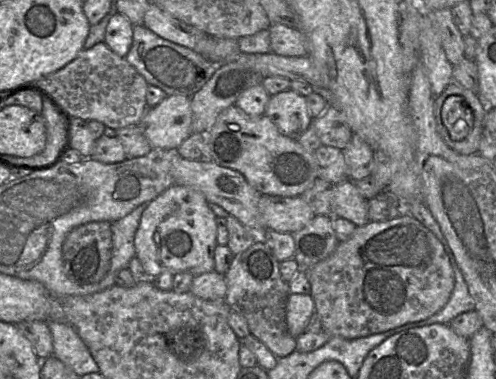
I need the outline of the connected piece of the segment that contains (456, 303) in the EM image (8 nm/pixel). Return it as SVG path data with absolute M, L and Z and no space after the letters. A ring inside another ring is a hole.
M445 247L444 249L454 274L454 288L448 302L440 311L425 320L411 322L412 324L409 324L408 326L394 328L393 335L410 328L423 327L435 323L448 325L459 314L476 310L475 302L469 294L467 284L456 263L454 255L451 252L447 252Z

